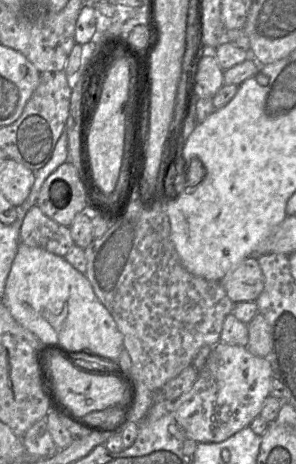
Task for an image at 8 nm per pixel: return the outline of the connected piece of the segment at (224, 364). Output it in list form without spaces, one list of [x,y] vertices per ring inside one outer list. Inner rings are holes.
[[[220,341],[211,348],[210,355],[191,389],[174,401],[177,423],[197,443],[223,442],[243,428],[250,427],[252,420],[260,414],[270,395],[272,377],[273,370],[267,358],[253,355],[247,347]]]

